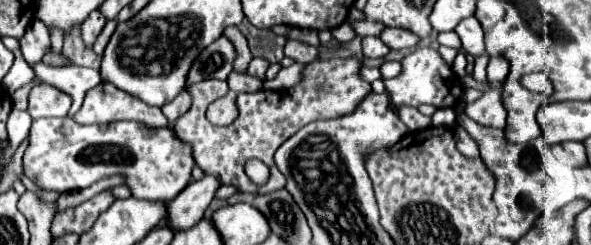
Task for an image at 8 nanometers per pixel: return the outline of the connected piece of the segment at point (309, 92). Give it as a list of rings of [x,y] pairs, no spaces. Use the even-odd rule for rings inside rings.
[[[354,58],[316,59],[302,70],[302,80],[290,90],[280,92],[260,90],[254,94],[238,94],[236,102],[240,114],[230,126],[222,128],[206,120],[206,108],[210,102],[222,98],[228,92],[228,84],[224,80],[204,80],[190,86],[192,108],[182,118],[178,118],[174,130],[180,136],[180,140],[190,142],[196,164],[206,174],[220,176],[222,184],[234,184],[240,192],[254,192],[254,194],[274,192],[284,188],[284,176],[274,164],[274,152],[282,146],[282,142],[294,136],[302,126],[310,122],[352,114],[356,106],[372,92],[370,82],[366,82],[360,76],[360,68],[362,62]],[[250,158],[258,158],[270,168],[270,178],[266,184],[258,186],[250,178],[246,178],[244,164]]]

